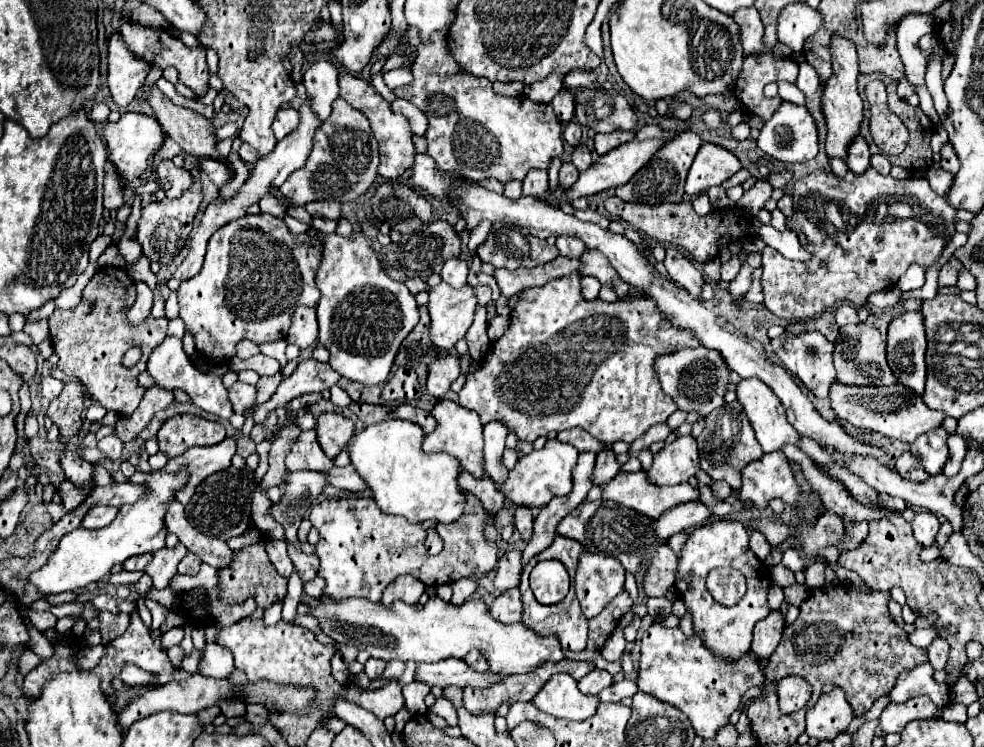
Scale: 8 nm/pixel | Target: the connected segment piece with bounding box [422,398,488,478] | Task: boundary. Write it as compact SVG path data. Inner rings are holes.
M440 400L434 410L432 416L438 420L438 428L432 434L426 434L426 440L422 444L422 448L426 452L448 452L450 456L458 458L458 462L462 462L462 466L476 478L486 478L486 470L484 470L484 444L482 444L482 422L480 416L472 410L462 408L458 402L454 400Z

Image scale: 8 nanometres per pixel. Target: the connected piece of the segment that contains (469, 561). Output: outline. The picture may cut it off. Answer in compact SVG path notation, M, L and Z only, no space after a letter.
M474 494L468 496L470 508L462 520L446 526L438 524L438 534L444 540L444 550L438 556L430 556L424 548L426 528L430 528L432 522L410 524L404 516L384 514L372 498L332 498L316 504L310 512L310 522L320 532L320 540L314 548L320 558L318 576L326 582L324 598L366 598L370 602L380 602L384 588L400 574L412 574L426 586L440 586L472 574L482 576L494 570L498 562L498 550L484 550L492 544L484 538L486 510Z

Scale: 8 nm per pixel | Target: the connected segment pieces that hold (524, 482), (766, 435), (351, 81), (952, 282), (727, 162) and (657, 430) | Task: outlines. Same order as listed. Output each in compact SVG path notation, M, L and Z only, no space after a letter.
M548 440L542 450L532 450L530 454L518 458L516 466L508 472L506 482L498 490L516 506L544 508L556 496L568 496L572 492L572 470L578 460L578 450L572 444L560 440Z
M746 378L736 386L736 394L764 452L782 450L784 444L800 442L802 436L798 436L794 426L786 420L782 402L778 396L774 396L774 392L770 392L766 384L754 378Z
M342 74L340 76L340 96L356 110L364 112L366 118L370 120L372 132L378 140L378 148L380 148L380 166L378 166L378 174L386 180L396 180L398 176L402 176L408 168L410 168L410 160L414 160L414 144L412 144L412 132L408 126L408 120L404 116L398 116L394 112L390 112L390 104L374 90L374 86L368 80L356 78L352 74Z
M952 256L942 268L940 268L940 276L938 276L938 282L940 286L956 286L956 280L958 280L958 274L962 270L962 262L956 260L956 256Z
M704 142L690 166L684 190L688 196L698 196L710 186L720 186L738 170L742 170L742 164L730 150Z
M666 423L656 424L652 426L648 432L646 432L646 436L641 436L638 440L635 440L629 449L630 456L634 454L634 444L644 444L644 446L650 446L650 444L664 441L668 438L670 434L670 428L666 426Z

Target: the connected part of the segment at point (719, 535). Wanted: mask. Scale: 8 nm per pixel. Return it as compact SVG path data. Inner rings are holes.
M716 520L712 524L696 528L688 536L688 540L682 548L682 558L678 560L674 586L676 586L676 592L682 596L682 600L686 602L686 608L692 612L694 630L696 630L696 634L700 634L704 638L706 646L724 660L738 660L738 656L742 656L746 650L750 650L754 624L770 614L770 606L768 606L768 598L766 598L768 588L770 588L768 578L770 578L768 566L762 560L758 560L754 556L754 552L750 552L750 548L748 548L748 528L736 520ZM720 566L730 566L730 568L740 570L748 582L748 590L746 590L744 598L732 608L726 608L726 606L714 602L714 598L710 596L710 592L706 588L708 572L712 568L720 568Z

